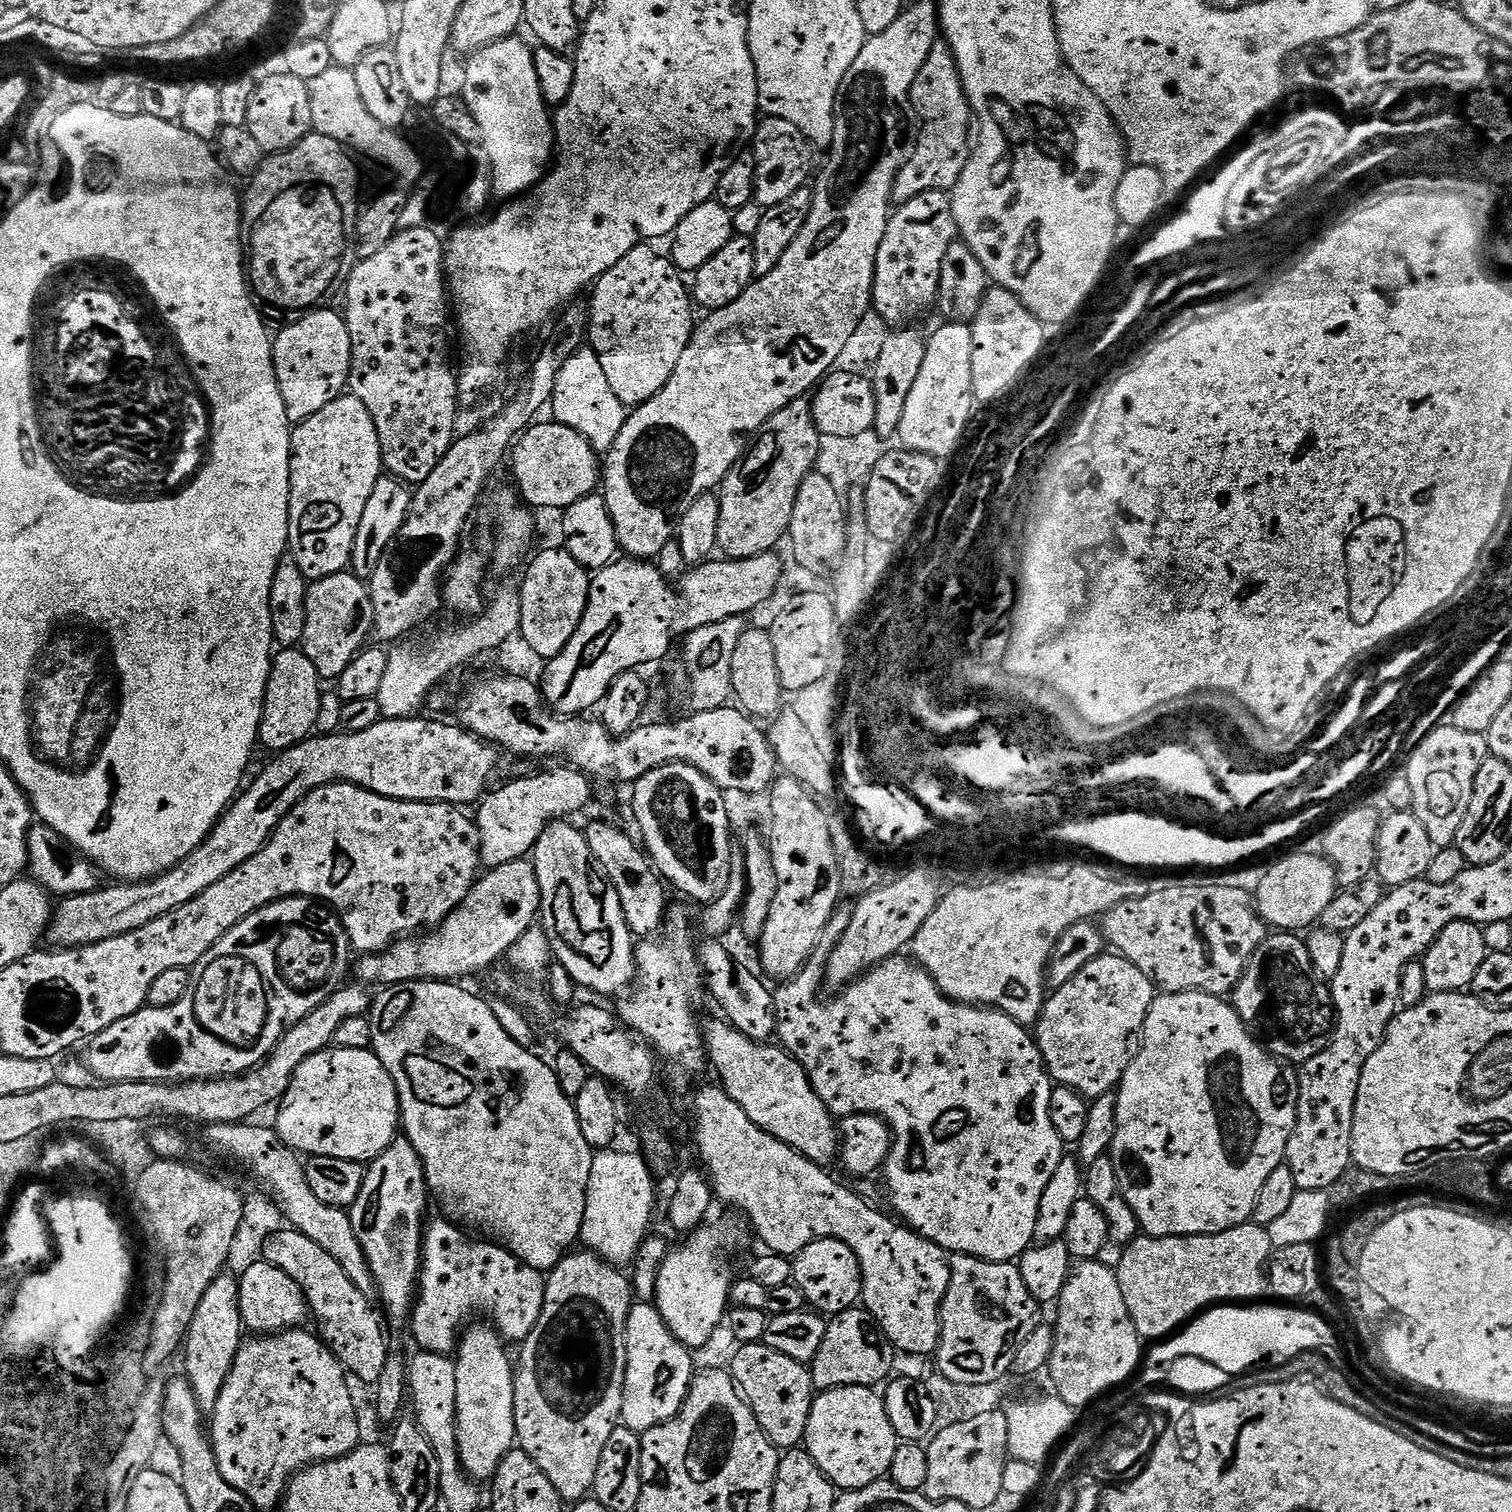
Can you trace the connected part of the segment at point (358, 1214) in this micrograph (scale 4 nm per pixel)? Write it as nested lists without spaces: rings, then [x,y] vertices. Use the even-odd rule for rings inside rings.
[[[397,1138],[383,1154],[367,1165],[362,1194],[350,1209],[352,1225],[358,1234],[358,1242],[362,1242],[362,1250],[368,1259],[372,1277],[376,1279],[375,1289],[378,1293],[380,1292],[380,1298],[384,1302],[383,1311],[385,1313],[388,1311],[396,1320],[407,1321],[416,1303],[418,1281],[424,1259],[426,1231],[424,1211],[428,1208],[428,1192],[430,1196],[430,1184],[426,1179],[426,1169],[421,1155],[408,1138]]]

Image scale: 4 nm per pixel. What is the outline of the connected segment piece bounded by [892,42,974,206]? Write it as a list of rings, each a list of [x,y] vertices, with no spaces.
[[[938,42],[930,50],[926,62],[922,62],[922,70],[918,70],[918,78],[914,78],[912,103],[918,109],[922,124],[924,120],[924,129],[919,129],[916,148],[902,166],[892,187],[892,203],[896,206],[908,204],[927,192],[948,192],[955,188],[970,155],[974,113],[968,105],[966,90],[962,86],[956,59],[948,43]]]

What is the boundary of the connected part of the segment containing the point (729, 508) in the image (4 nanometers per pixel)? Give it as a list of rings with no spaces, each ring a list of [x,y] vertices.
[[[804,398],[775,412],[755,433],[757,444],[745,451],[718,489],[718,548],[725,557],[745,560],[770,552],[777,547],[775,544],[780,539],[783,541],[787,537],[798,490],[816,467],[820,438],[812,417],[812,405]]]

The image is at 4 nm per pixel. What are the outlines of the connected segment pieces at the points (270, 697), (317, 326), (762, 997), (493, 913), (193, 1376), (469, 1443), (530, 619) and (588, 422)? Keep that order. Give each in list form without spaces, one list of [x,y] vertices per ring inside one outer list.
[[[285,648],[275,653],[264,699],[264,717],[260,723],[259,743],[269,748],[269,753],[279,754],[301,744],[317,731],[318,710],[322,695],[322,677],[306,658],[303,650]]]
[[[320,306],[293,319],[289,328],[275,333],[272,341],[272,365],[276,381],[282,390],[288,423],[295,426],[306,418],[318,414],[322,406],[330,406],[348,388],[348,375],[352,369],[350,330],[339,311],[331,312]]]
[[[708,940],[699,945],[700,961],[703,973],[706,975],[706,984],[712,990],[713,996],[720,1000],[723,1019],[731,1024],[746,1038],[768,1042],[777,1035],[778,1013],[776,998],[773,989],[767,988],[756,976],[748,972],[736,972],[736,964],[732,956],[716,940]]]
[[[531,859],[506,862],[506,866],[498,866],[485,871],[477,879],[472,893],[465,898],[464,903],[459,904],[440,923],[439,928],[429,931],[427,934],[417,935],[415,938],[401,938],[384,952],[361,955],[354,964],[355,979],[365,986],[373,986],[372,984],[395,986],[408,984],[411,980],[463,981],[463,976],[476,976],[479,972],[486,971],[491,964],[498,963],[503,956],[505,959],[515,948],[517,942],[533,931],[535,924],[532,923],[535,922],[540,908],[542,912],[538,874]]]
[[[221,1274],[206,1290],[202,1302],[189,1326],[186,1347],[183,1349],[186,1379],[204,1410],[215,1409],[218,1394],[234,1366],[234,1358],[246,1336],[244,1319],[240,1313],[240,1283],[235,1275]]]
[[[472,1326],[463,1333],[458,1346],[457,1368],[458,1432],[457,1444],[463,1469],[477,1482],[491,1481],[516,1439],[516,1389],[518,1379],[512,1373],[505,1341],[495,1327]]]
[[[562,546],[542,551],[529,566],[520,584],[520,633],[544,659],[557,657],[569,644],[584,617],[590,584],[588,570]]]
[[[582,346],[563,363],[555,379],[550,412],[554,414],[555,423],[570,426],[582,434],[600,454],[606,454],[612,448],[628,417],[627,405],[615,397],[597,354],[590,346]]]

